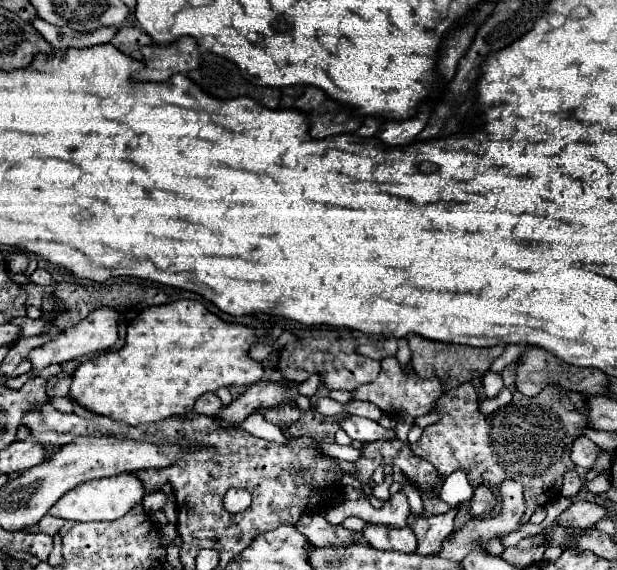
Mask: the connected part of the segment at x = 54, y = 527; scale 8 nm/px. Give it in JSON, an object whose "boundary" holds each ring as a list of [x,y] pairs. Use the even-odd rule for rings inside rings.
{"boundary":[[[49,514],[45,515],[38,523],[39,531],[52,537],[59,532],[63,525],[64,519],[59,519]]]}

